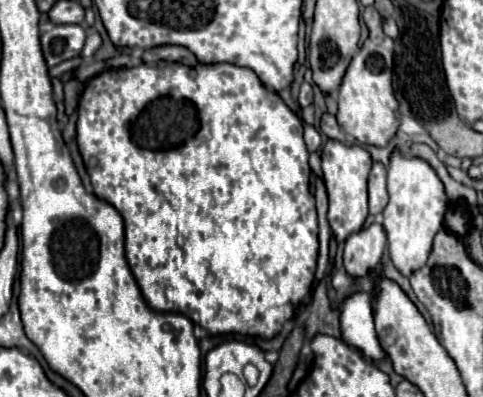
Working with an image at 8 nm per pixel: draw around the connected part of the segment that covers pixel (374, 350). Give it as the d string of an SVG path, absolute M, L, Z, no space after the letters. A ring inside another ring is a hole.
M354 293L342 305L342 339L362 351L372 361L384 357L384 351L378 343L374 331L374 315L372 315L372 293Z

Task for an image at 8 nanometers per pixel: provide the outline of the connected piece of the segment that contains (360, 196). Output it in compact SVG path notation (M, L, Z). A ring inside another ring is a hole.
M328 139L328 143L322 149L322 173L324 183L328 189L328 223L334 239L346 241L348 235L358 233L368 217L368 191L366 191L366 179L372 167L372 159L366 149L352 145L346 147L340 141Z

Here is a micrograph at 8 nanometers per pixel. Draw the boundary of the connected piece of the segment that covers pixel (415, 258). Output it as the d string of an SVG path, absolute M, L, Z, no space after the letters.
M396 151L392 153L388 167L388 195L390 201L384 209L384 229L388 235L390 259L404 277L410 277L416 269L420 269L420 265L424 265L424 261L428 261L432 239L444 223L448 197L444 195L442 181L426 161L402 157Z

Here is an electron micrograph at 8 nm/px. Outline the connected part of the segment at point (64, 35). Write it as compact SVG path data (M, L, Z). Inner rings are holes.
M54 25L40 35L42 53L48 67L54 67L66 59L78 57L84 47L86 31L82 25Z

